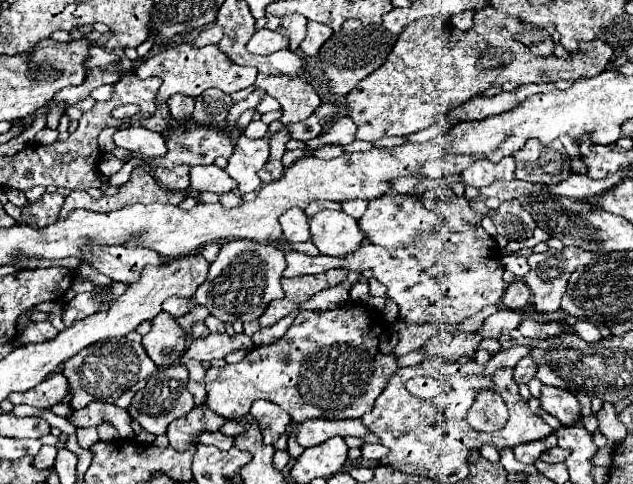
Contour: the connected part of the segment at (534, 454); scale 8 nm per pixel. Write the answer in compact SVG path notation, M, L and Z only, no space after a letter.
M549 435L549 437L545 437L545 439L533 441L533 443L521 443L521 445L517 445L513 451L515 451L517 461L521 461L521 463L525 463L525 465L531 465L531 463L535 463L535 461L541 457L541 453L549 451L549 449L555 447L555 445L557 445L557 437L555 437L555 435Z

